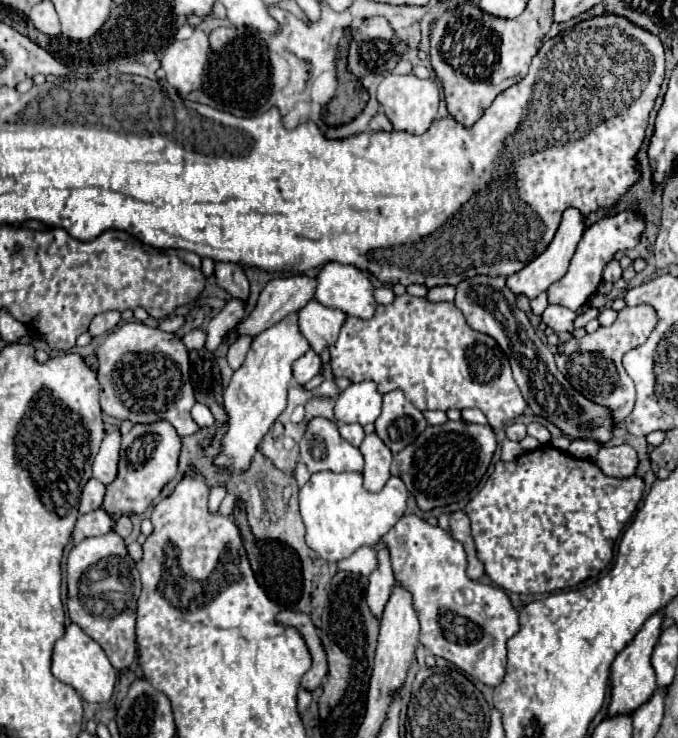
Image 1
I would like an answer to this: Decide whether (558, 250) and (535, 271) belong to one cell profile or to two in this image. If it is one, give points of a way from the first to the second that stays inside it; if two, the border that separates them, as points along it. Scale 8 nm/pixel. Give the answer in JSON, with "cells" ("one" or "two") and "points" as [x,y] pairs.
{"cells":"one","points":[[550,263]]}

